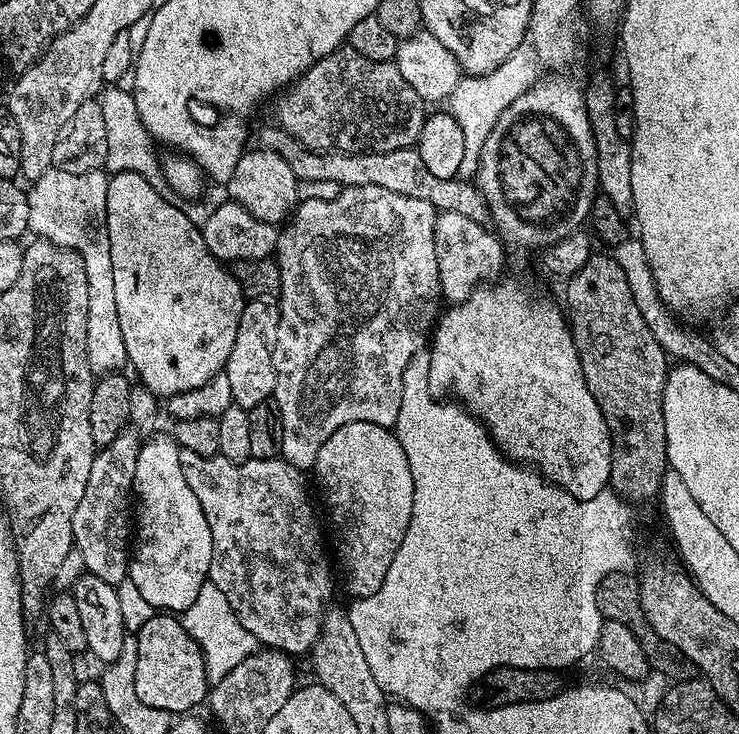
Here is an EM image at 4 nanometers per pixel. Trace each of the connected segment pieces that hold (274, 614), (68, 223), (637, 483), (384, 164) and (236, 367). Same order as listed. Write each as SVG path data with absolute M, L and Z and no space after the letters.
M181 448L180 457L182 458L182 474L186 478L190 490L194 490L198 502L202 502L202 514L206 514L206 522L210 526L212 561L208 571L209 581L214 586L218 586L218 590L222 590L222 594L226 594L238 622L243 628L250 630L250 634L254 634L256 641L265 649L276 649L287 653L292 658L298 658L303 652L304 655L311 653L324 621L324 613L330 604L328 599L332 596L332 572L328 569L328 556L324 553L324 536L320 533L320 524L316 521L312 500L310 497L304 496L305 473L301 469L295 468L293 464L286 463L282 458L275 460L250 459L245 460L243 464L235 464L221 455L203 456L202 454L194 454L185 448Z
M49 170L27 189L31 235L74 249L86 266L86 354L96 374L115 372L121 367L119 364L128 364L126 342L122 342L122 326L118 323L118 306L114 303L114 265L110 262L110 234L106 222L108 178L109 173L104 170L86 174Z
M593 254L576 274L567 277L565 284L568 285L564 288L563 307L572 330L574 346L578 350L584 381L590 394L594 394L594 402L598 402L598 410L602 410L602 418L606 418L606 426L610 430L611 491L629 502L655 501L660 495L660 487L664 484L664 474L669 471L666 426L662 418L662 398L670 367L669 357L665 355L657 339L650 334L650 329L634 302L629 283L626 282L626 274L611 254Z
M271 126L272 128L264 128L260 132L261 149L276 151L278 155L290 164L297 179L300 182L338 182L345 188L353 188L354 186L382 186L382 190L394 190L394 194L406 194L406 198L422 198L422 202L430 202L430 206L434 206L437 213L453 212L454 214L463 214L465 218L474 218L474 222L487 225L490 217L488 215L488 207L486 206L486 198L480 193L480 189L476 187L472 180L462 180L459 178L437 178L434 174L430 174L430 170L426 170L426 165L422 162L422 154L418 154L415 147L399 148L398 150L390 150L389 152L315 152L309 148L304 148L290 134L286 134L279 126Z
M253 296L244 305L242 318L238 322L238 335L234 338L234 350L230 350L230 358L223 371L226 378L230 378L232 402L240 408L250 409L258 406L258 402L273 399L276 391L276 375L272 351L276 345L279 321L279 299L271 296L266 298Z

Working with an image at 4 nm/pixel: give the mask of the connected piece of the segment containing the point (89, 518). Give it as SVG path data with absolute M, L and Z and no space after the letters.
M135 431L121 432L114 442L103 445L97 451L90 466L90 478L86 478L86 490L78 510L72 515L72 543L82 554L89 576L102 578L102 582L123 585L128 580L130 537L134 532L134 466L138 466L138 454L142 440Z

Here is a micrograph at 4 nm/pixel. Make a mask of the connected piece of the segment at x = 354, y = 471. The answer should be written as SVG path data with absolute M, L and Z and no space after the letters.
M350 422L334 430L334 434L322 442L314 475L332 511L336 536L344 547L340 552L340 568L344 571L344 584L348 587L349 597L374 594L374 590L382 586L386 570L390 570L390 562L394 562L394 554L398 554L398 546L402 546L402 538L406 538L414 510L414 474L410 474L410 462L406 458L406 450L402 450L402 442L398 442L393 429L383 428L374 422Z

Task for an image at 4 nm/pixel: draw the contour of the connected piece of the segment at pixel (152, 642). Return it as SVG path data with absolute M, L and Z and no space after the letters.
M152 614L136 632L134 651L136 665L132 685L146 706L173 714L188 714L209 699L210 681L202 650L175 615Z

